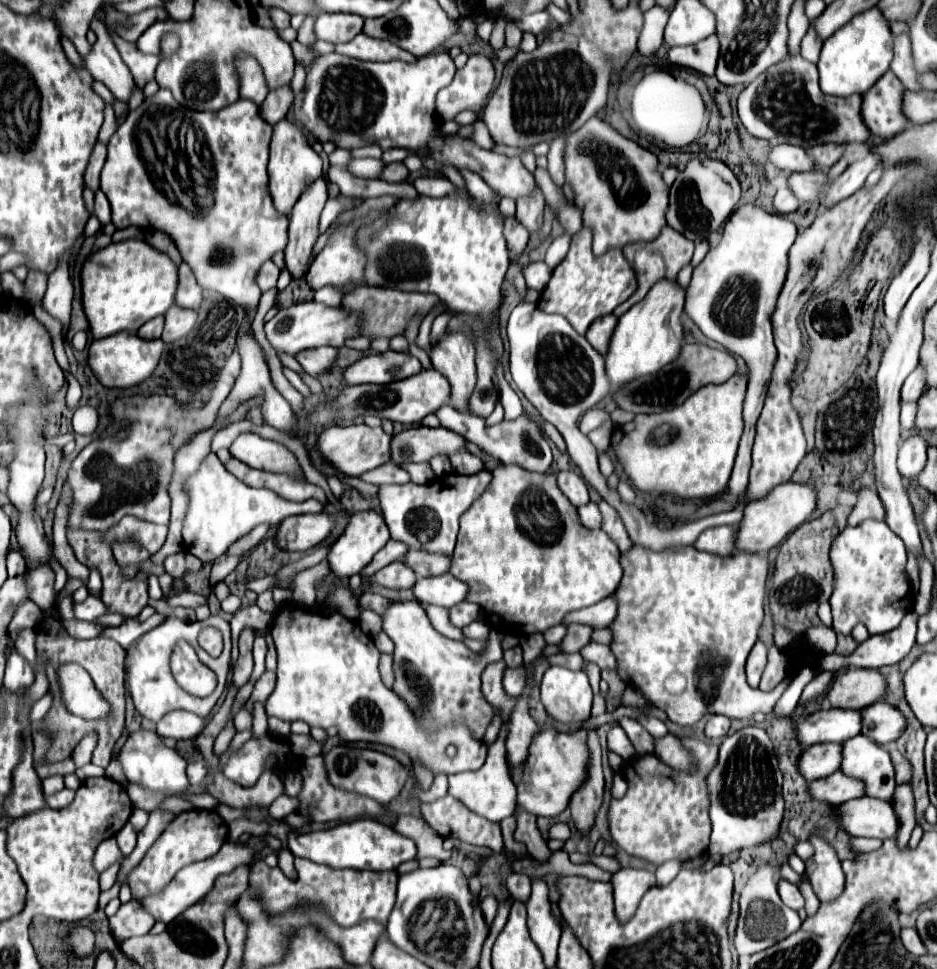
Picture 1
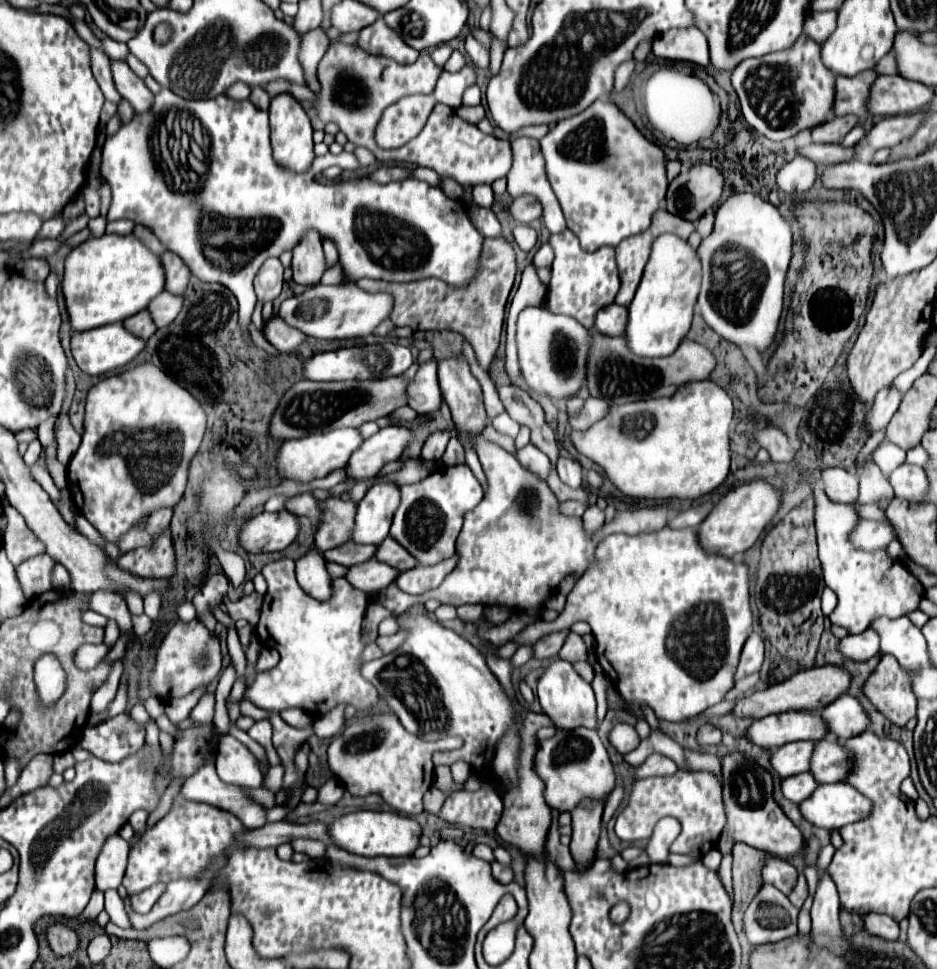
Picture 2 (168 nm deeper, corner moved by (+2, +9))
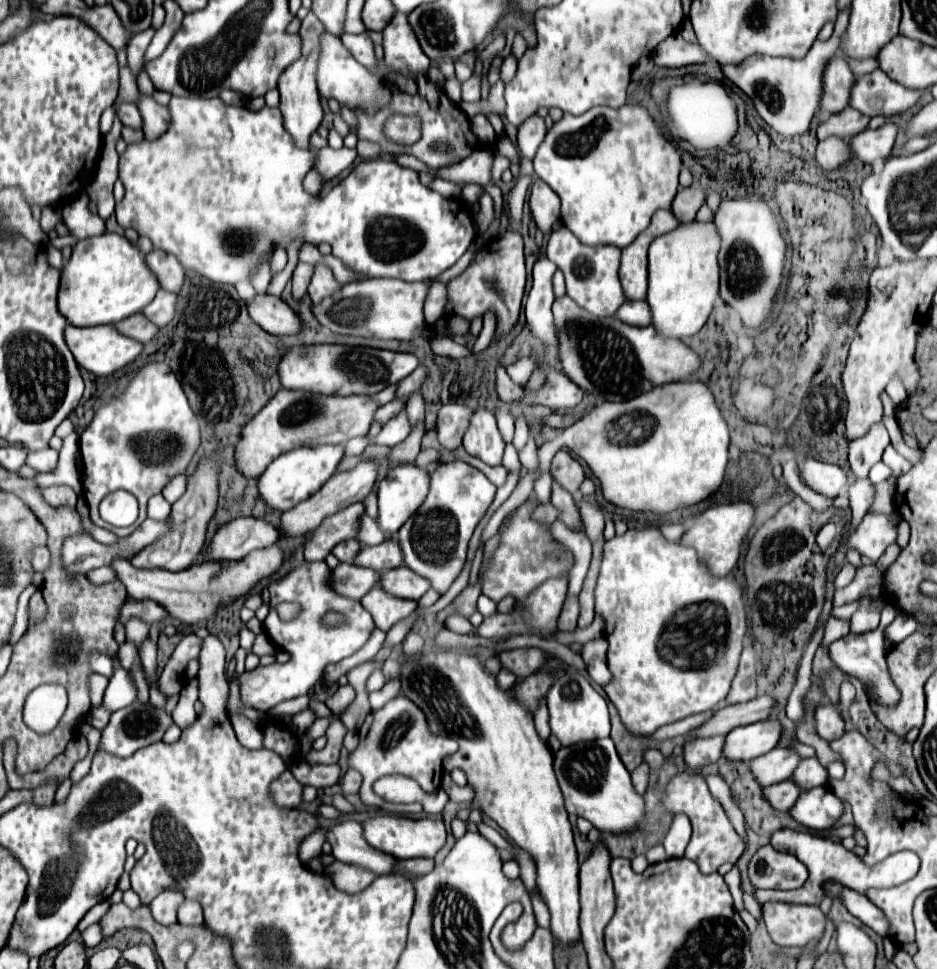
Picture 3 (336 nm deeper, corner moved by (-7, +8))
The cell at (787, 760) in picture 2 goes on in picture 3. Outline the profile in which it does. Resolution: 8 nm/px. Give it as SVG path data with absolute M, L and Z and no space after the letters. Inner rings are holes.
M774 748L768 754L750 760L748 770L760 786L770 786L788 780L798 764L800 756L796 756L796 752L788 748Z

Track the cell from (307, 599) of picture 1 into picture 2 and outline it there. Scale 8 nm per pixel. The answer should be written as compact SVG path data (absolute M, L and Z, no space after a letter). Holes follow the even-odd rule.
M339 498L325 499L319 503L323 507L323 511L321 511L323 521L315 535L315 545L323 553L349 539L357 505L341 501Z

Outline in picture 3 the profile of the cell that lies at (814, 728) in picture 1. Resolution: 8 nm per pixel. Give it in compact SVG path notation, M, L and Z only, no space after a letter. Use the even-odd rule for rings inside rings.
M762 720L752 726L740 726L726 734L724 758L734 762L748 762L776 748L780 734L782 726L770 720Z

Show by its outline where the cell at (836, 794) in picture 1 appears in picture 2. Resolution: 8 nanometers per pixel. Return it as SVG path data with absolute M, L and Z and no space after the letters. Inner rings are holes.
M807 771L807 773L799 773L799 775L793 775L793 777L783 779L783 785L781 787L783 787L783 795L789 801L801 803L803 799L809 799L809 795L815 791L815 787L819 787L819 783Z

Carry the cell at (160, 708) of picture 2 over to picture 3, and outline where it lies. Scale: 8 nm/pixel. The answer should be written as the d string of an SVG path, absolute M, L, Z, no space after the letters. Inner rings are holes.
M118 656L112 658L114 660L114 676L110 678L110 684L104 692L104 706L110 708L112 712L132 704L136 700L136 688L132 684L132 680L128 678L128 672L120 666Z

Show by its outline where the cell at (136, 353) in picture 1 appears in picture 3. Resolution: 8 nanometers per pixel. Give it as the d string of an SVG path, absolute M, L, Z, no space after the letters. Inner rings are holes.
M70 326L66 328L64 332L64 340L70 348L70 352L74 354L78 366L86 368L88 372L94 372L96 376L108 376L112 374L114 370L122 368L124 364L128 364L130 360L134 360L140 350L142 350L142 344L120 334L114 326L90 326L90 328L76 328L76 326Z

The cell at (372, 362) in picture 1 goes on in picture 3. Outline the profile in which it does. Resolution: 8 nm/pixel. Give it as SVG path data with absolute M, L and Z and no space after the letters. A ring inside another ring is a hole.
M310 344L292 346L278 364L278 378L286 390L304 390L328 396L376 394L390 384L400 382L418 366L414 354L376 350L366 346L340 346L340 344Z

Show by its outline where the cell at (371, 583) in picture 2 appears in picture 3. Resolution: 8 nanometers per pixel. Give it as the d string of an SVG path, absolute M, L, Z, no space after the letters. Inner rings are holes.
M340 562L332 568L332 588L340 592L340 596L348 596L352 600L360 600L370 588L378 584L380 574L370 568L358 568L354 564Z

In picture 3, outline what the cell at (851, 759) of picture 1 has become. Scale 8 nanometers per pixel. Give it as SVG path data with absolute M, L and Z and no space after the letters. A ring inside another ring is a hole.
M818 758L802 760L800 768L796 768L796 772L792 774L792 782L798 784L800 790L810 790L814 786L822 786L822 784L826 784L824 782L826 778L828 778L828 772L826 772L826 768L822 768Z

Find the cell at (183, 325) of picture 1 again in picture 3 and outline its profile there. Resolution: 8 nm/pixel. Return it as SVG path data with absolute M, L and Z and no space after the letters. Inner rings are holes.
M160 288L156 298L142 310L142 314L148 316L148 320L152 320L158 328L164 328L174 318L174 312L176 312L174 306L176 306L176 294L164 292Z

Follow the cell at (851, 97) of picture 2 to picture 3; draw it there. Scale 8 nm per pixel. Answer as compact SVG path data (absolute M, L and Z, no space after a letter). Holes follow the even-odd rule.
M840 56L828 60L828 68L824 68L824 100L820 100L820 110L832 114L844 110L848 106L852 84L854 74L850 72L848 64Z

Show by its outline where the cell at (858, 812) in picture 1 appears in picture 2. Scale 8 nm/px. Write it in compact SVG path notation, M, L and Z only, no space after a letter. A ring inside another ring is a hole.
M849 783L821 785L817 791L805 799L801 805L803 817L817 827L841 829L847 823L857 823L871 815L871 799L855 791Z

